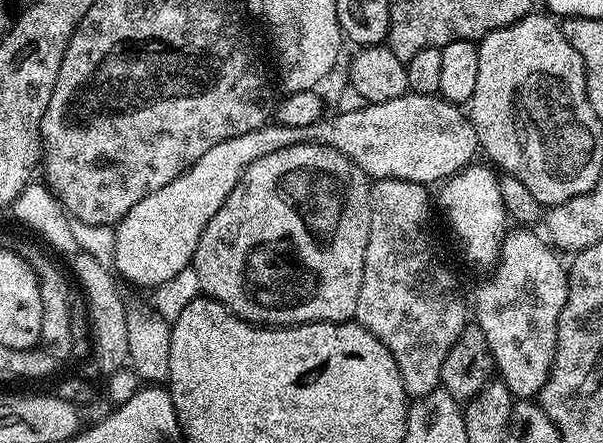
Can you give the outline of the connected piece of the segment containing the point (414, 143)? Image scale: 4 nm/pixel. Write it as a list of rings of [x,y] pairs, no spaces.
[[[408,93],[401,97],[393,97],[393,101],[358,106],[352,111],[341,112],[336,119],[324,117],[318,123],[308,127],[268,125],[253,129],[249,133],[241,133],[241,137],[233,137],[213,145],[209,153],[205,153],[196,163],[191,164],[183,174],[176,177],[169,185],[152,191],[144,199],[137,201],[137,205],[133,205],[133,209],[129,209],[129,213],[119,220],[117,224],[119,236],[115,239],[114,270],[139,287],[154,289],[192,266],[195,245],[205,225],[213,217],[213,213],[221,209],[225,197],[233,193],[233,189],[238,185],[248,165],[269,153],[277,153],[277,149],[285,149],[289,145],[308,141],[326,143],[327,146],[335,147],[341,153],[345,153],[345,157],[349,157],[349,161],[353,161],[372,180],[400,179],[424,185],[442,184],[468,166],[474,160],[471,158],[474,157],[475,151],[477,155],[480,150],[479,138],[464,108],[439,95]]]

